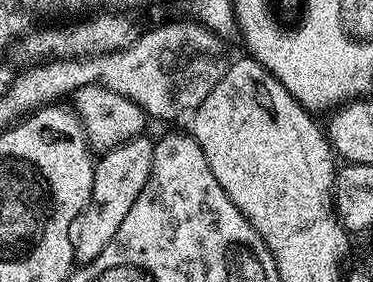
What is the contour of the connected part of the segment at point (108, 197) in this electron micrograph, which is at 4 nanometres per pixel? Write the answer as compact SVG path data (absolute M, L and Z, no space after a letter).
M147 134L133 136L116 148L106 149L100 155L103 157L95 160L91 197L69 226L69 242L75 247L75 260L80 265L88 264L101 254L101 250L105 250L105 246L109 246L113 234L121 230L125 214L129 214L133 202L137 202L137 194L145 190L145 182L153 166L155 149L155 140L149 136Z

